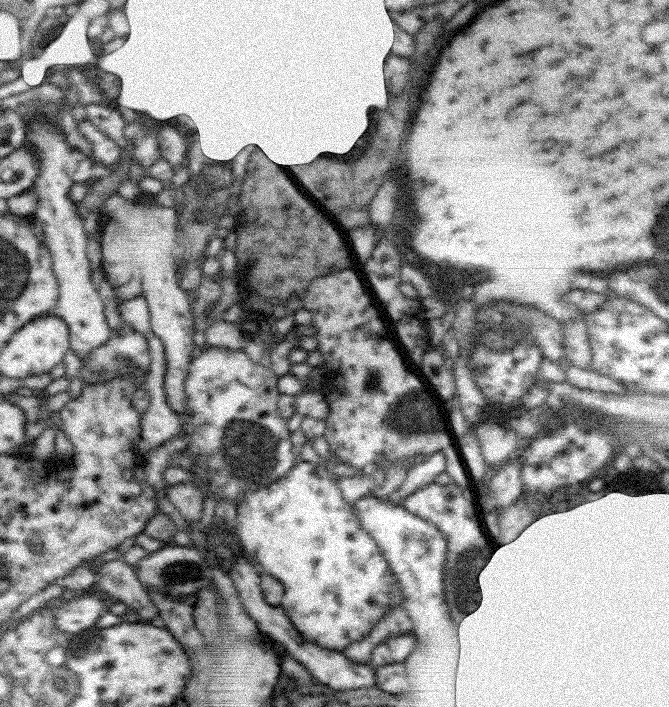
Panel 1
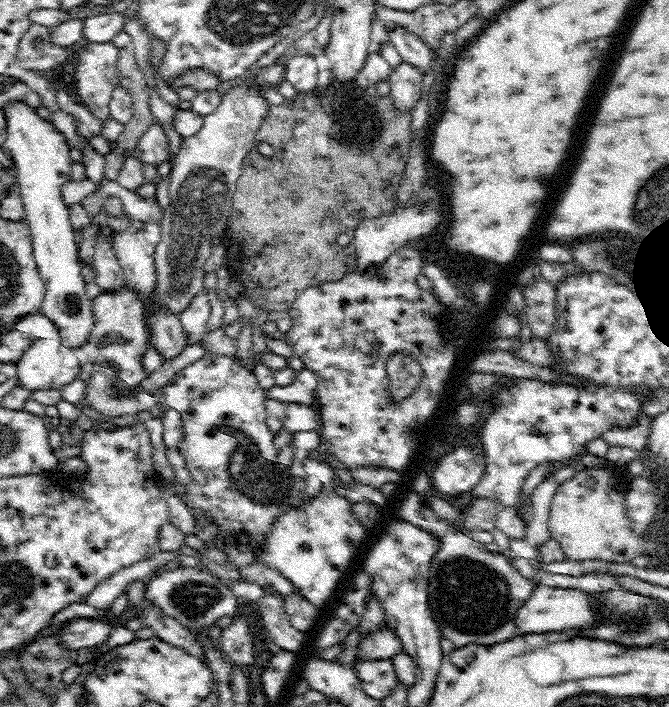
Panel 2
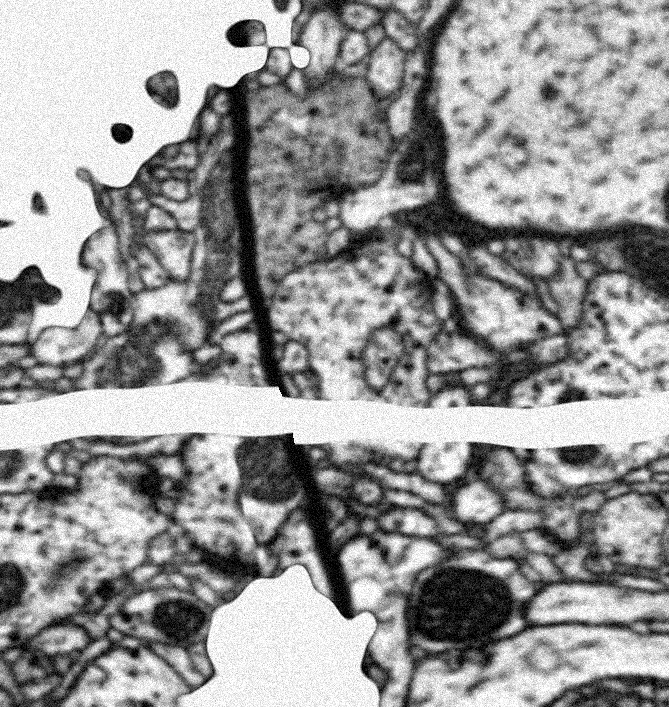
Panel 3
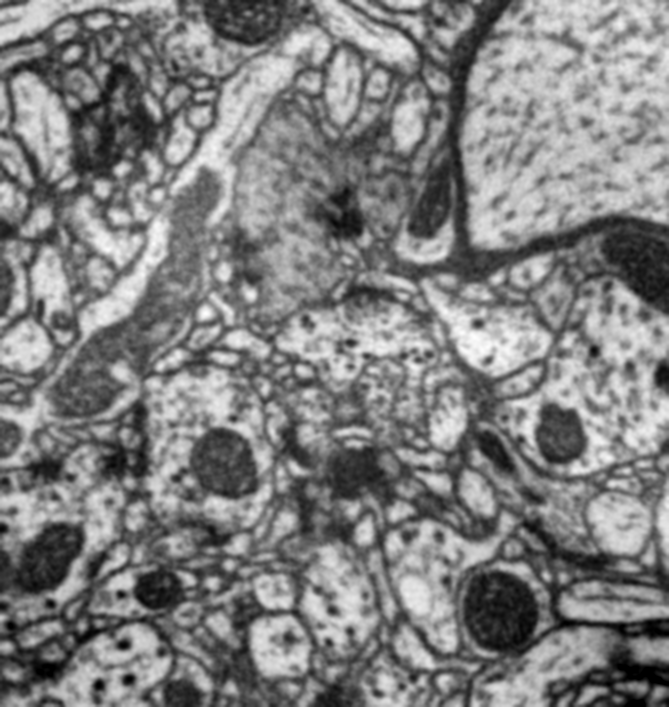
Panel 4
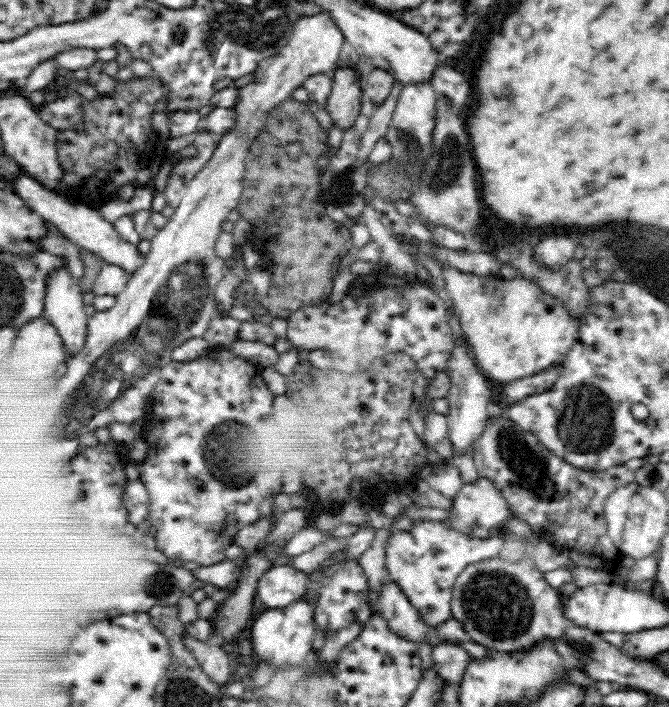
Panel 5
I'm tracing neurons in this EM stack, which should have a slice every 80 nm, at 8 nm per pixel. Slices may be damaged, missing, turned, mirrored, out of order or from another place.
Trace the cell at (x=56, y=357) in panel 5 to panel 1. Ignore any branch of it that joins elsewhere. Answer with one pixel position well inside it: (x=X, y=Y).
(x=38, y=347)

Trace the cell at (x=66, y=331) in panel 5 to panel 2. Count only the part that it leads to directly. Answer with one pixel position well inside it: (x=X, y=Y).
(x=42, y=155)

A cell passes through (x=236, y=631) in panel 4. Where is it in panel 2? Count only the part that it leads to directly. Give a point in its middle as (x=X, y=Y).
(x=237, y=640)

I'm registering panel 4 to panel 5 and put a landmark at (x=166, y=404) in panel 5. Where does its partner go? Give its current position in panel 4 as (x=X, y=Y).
(x=154, y=417)

